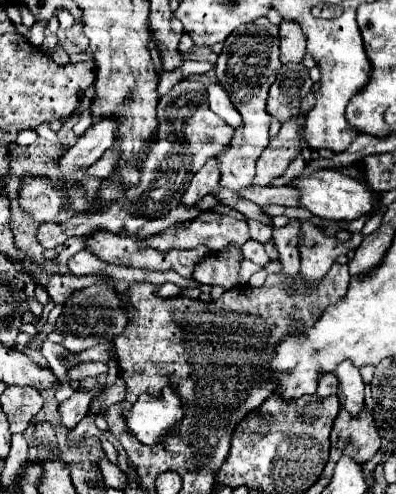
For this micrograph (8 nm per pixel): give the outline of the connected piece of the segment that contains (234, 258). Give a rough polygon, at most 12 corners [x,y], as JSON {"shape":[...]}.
{"shape":[[227,246],[201,258],[193,280],[231,290],[239,284],[243,254]]}

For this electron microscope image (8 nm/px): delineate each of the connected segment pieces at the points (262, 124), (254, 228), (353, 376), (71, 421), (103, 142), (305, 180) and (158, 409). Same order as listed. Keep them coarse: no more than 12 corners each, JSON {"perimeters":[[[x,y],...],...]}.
{"perimeters":[[[265,16],[223,42],[215,74],[243,116],[221,186],[251,186],[269,144],[265,98],[281,68]],[[249,220],[251,240],[267,244],[271,226],[267,222]],[[353,362],[337,364],[341,404],[357,416],[363,378]],[[77,390],[59,406],[63,426],[75,428],[89,410],[91,394]],[[93,122],[61,158],[61,172],[95,164],[117,140],[117,122]],[[321,170],[287,182],[299,206],[325,220],[355,220],[373,212],[369,186]],[[173,388],[143,394],[125,412],[143,444],[159,442],[183,418]]]}

